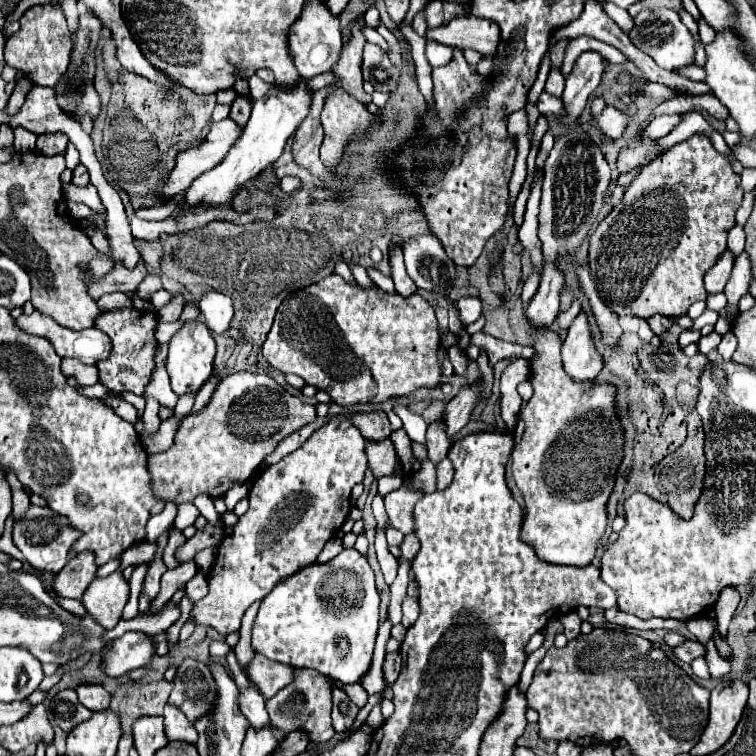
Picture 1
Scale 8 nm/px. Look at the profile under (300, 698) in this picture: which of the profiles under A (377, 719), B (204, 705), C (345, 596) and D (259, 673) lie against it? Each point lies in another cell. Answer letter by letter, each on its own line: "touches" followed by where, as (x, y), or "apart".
A: apart
B: apart
C: touches (314, 670)
D: touches (283, 687)

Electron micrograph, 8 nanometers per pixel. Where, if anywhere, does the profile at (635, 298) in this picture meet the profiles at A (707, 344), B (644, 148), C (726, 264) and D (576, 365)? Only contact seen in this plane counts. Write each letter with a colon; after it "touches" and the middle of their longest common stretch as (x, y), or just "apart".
A: apart
B: touches (654, 159)
C: touches (709, 269)
D: apart

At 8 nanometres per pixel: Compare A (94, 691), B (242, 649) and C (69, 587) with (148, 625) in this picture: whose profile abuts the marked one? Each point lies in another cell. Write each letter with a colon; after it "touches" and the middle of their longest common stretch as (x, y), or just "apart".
A: apart
B: apart
C: apart

